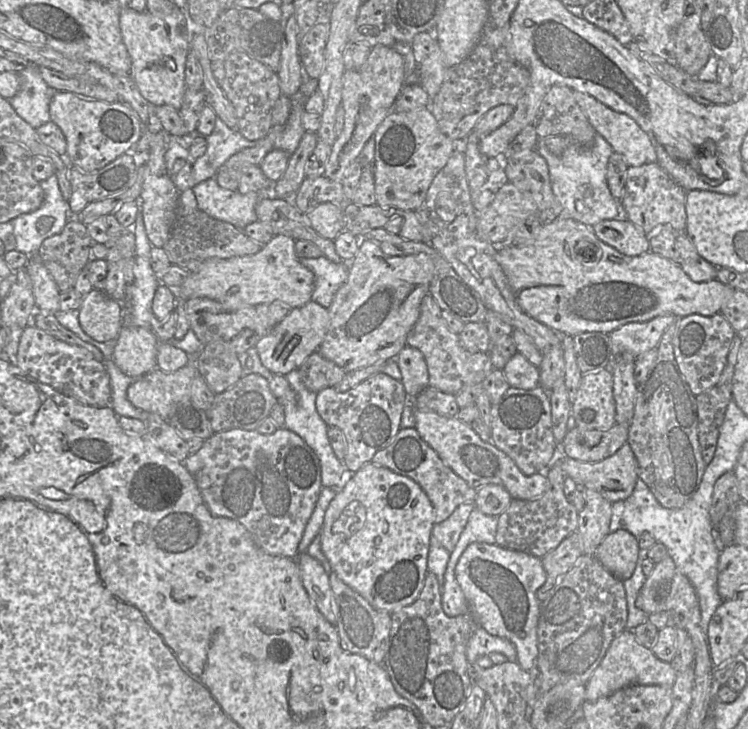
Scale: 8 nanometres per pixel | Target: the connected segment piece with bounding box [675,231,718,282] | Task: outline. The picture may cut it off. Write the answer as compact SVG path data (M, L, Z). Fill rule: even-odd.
M675 231L677 234L676 250L678 263L683 271L695 282L708 282L714 280L718 267L702 258L692 241L685 233Z

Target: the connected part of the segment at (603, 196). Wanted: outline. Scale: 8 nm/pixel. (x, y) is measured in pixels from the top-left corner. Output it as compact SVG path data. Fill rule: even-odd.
M596 135L589 146L572 142L559 156L544 152L549 162L552 190L562 206L562 212L557 218L574 219L590 226L605 220L627 220L625 209L613 197L607 184L607 165L613 153L611 145L600 135Z

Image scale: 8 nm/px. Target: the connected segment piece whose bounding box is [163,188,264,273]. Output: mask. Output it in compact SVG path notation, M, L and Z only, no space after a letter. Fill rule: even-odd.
M187 188L178 193L174 223L163 249L166 251L171 264L193 273L209 259L228 259L253 255L263 245L250 239L243 230L228 222L212 218L200 210L192 188Z

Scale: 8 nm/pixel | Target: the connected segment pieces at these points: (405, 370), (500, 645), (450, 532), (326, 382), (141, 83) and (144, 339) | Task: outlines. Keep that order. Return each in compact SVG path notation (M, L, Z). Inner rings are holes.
M405 346L396 356L401 373L401 383L410 399L428 388L429 374L422 352L416 348Z
M475 622L474 631L469 638L466 647L466 657L470 665L488 654L502 654L509 661L516 661L517 652L515 646L507 639L492 636Z
M474 503L461 504L446 520L435 524L431 531L430 547L435 545L437 541L447 551L451 552L457 544L474 509Z
M319 351L313 352L298 368L300 378L307 389L319 392L335 387L344 377L341 367L323 357Z
M173 6L170 12L145 13L125 8L119 13L120 31L123 42L131 59L131 77L141 95L155 108L169 105L180 108L186 88L185 67L191 52L192 37L188 34L185 23L184 7Z
M123 325L114 340L111 359L124 374L139 378L156 368L158 344L150 329Z

